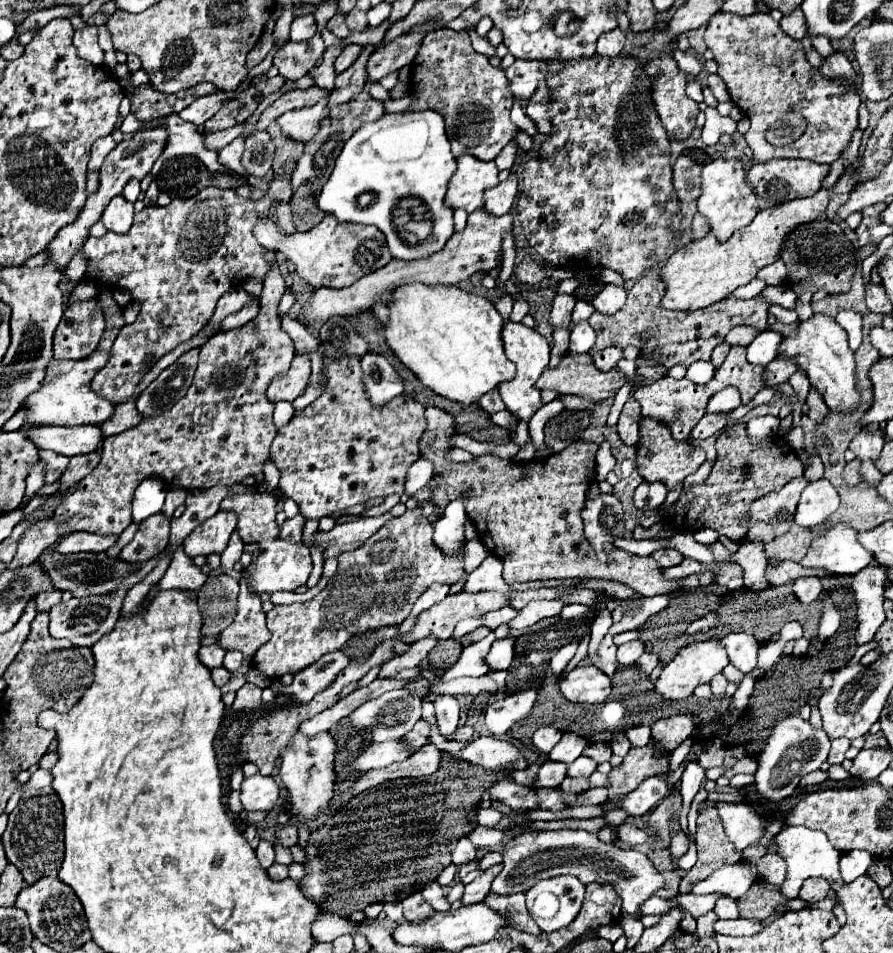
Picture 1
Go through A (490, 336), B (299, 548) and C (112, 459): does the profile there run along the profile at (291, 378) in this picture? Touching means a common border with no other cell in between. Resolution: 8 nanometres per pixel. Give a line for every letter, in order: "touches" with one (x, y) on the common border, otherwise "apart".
A: apart
B: apart
C: touches (275, 377)

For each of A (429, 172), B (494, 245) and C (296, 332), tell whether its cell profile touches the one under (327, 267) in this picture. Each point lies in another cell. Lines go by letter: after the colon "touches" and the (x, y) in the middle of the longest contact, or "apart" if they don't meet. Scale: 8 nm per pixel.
A: touches (365, 224)
B: touches (355, 281)
C: apart

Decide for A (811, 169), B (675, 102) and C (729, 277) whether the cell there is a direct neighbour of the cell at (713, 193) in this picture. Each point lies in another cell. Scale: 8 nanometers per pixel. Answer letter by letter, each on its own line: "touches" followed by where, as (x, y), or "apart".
A: touches (751, 186)
B: apart
C: touches (734, 232)

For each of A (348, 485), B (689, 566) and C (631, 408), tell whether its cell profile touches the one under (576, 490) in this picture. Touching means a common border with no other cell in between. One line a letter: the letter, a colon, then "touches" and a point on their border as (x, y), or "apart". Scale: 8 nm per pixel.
A: touches (423, 433)
B: touches (678, 578)
C: apart

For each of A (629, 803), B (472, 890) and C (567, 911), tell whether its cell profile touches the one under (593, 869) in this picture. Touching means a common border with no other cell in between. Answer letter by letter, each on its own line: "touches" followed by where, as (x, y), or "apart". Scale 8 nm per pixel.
A: apart
B: touches (495, 877)
C: touches (556, 876)

